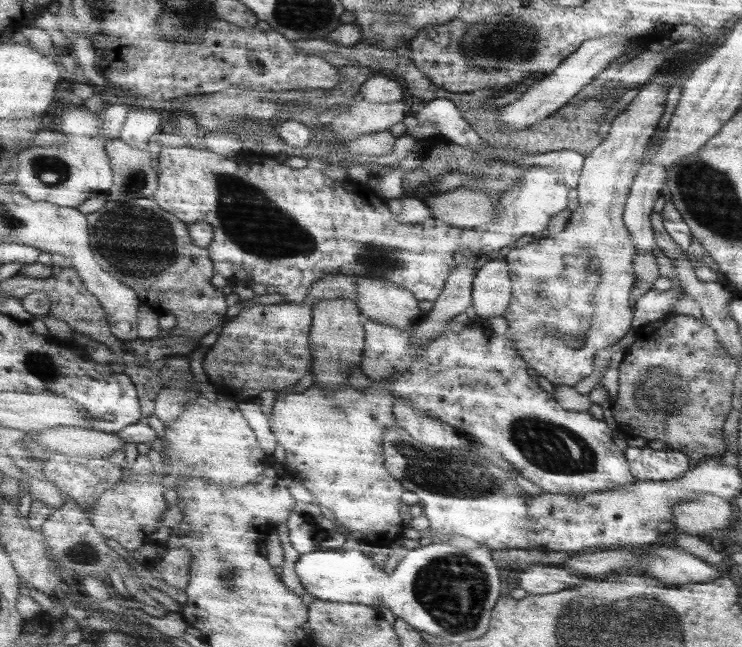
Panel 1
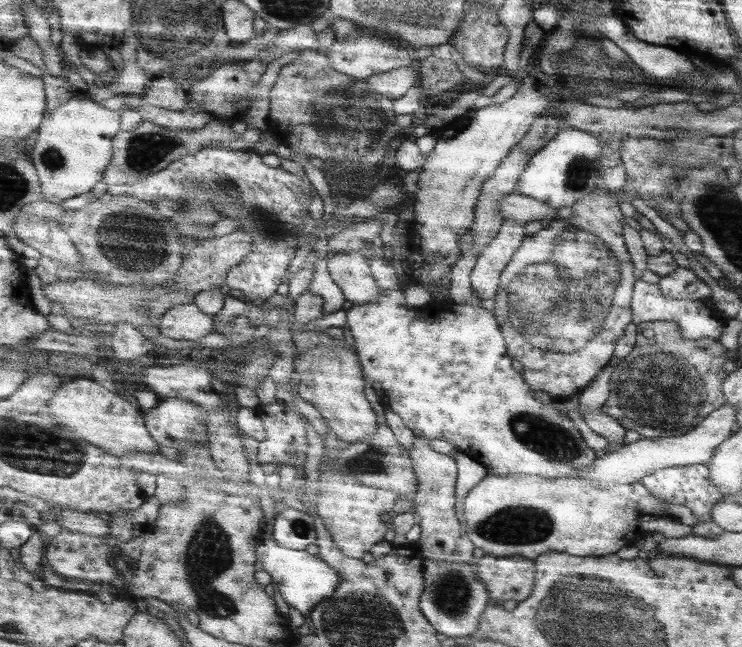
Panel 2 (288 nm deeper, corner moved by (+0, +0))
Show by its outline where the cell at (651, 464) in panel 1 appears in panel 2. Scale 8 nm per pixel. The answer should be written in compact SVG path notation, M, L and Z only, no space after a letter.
M701 464L683 466L683 468L661 468L657 472L651 472L651 474L643 476L641 486L651 496L655 496L657 500L661 500L665 504L681 504L681 506L691 508L691 514L697 518L697 522L705 524L705 522L709 522L709 512L711 512L713 504L723 502L721 494L707 484L705 476L707 476L707 468L701 466Z

